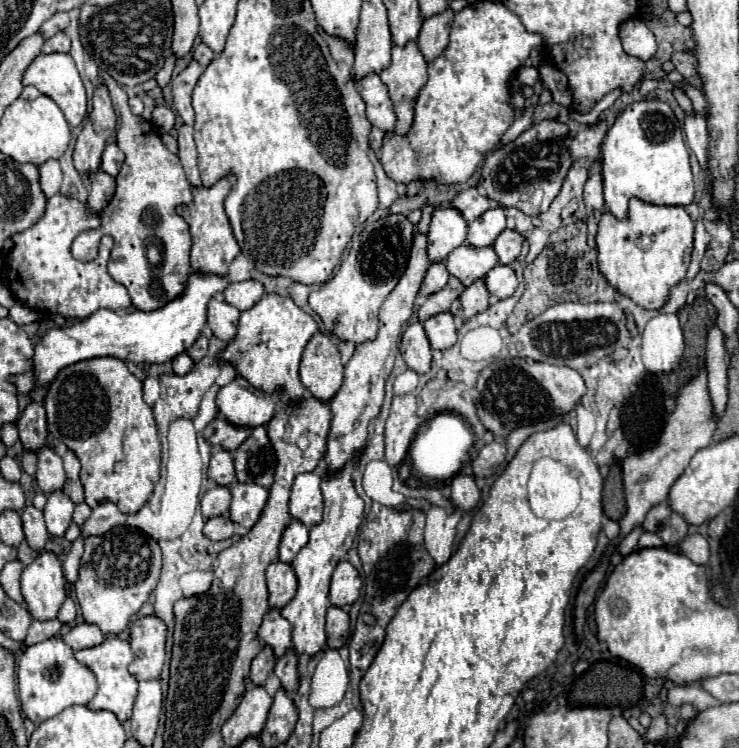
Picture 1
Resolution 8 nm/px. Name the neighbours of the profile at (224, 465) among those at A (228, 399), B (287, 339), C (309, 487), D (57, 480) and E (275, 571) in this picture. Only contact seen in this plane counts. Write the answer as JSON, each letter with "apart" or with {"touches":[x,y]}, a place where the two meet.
{"A":"apart","B":"apart","C":"apart","D":"apart","E":"apart"}

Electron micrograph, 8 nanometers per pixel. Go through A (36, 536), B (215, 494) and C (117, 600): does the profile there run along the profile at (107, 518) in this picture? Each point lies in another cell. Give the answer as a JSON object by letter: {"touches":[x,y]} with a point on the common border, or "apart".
{"A":"apart","B":"apart","C":{"touches":[106,531]}}

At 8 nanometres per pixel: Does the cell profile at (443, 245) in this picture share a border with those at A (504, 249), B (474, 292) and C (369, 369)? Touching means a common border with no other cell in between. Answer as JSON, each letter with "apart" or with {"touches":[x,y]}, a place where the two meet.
{"A":"apart","B":"apart","C":{"touches":[426,249]}}

